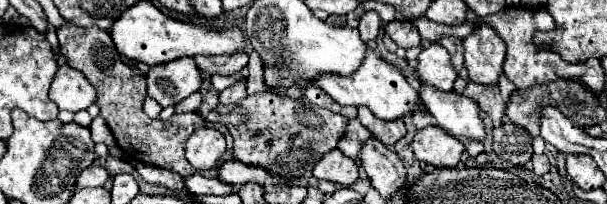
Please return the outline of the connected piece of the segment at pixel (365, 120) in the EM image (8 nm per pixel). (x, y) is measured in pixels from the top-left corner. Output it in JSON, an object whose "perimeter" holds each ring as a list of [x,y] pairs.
{"perimeter":[[[359,107],[359,115],[357,119],[371,131],[371,135],[375,139],[379,139],[383,145],[391,147],[395,145],[401,137],[405,137],[405,125],[403,119],[395,119],[393,123],[381,123],[381,119],[377,119],[367,107]]]}

